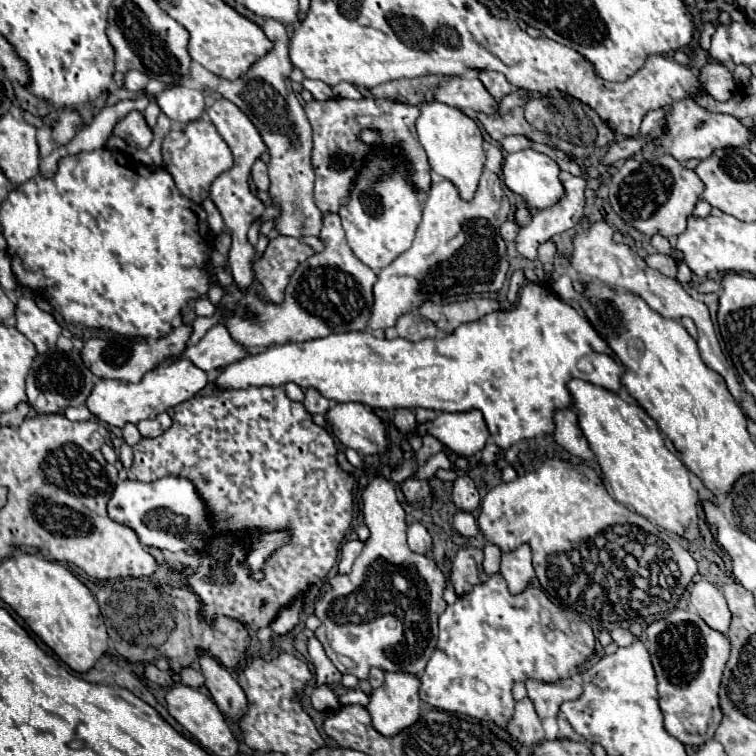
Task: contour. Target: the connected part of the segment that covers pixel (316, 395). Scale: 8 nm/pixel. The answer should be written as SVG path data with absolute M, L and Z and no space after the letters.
M305 389L305 399L303 399L303 405L307 409L307 413L325 413L331 405L329 399L325 399L317 389Z

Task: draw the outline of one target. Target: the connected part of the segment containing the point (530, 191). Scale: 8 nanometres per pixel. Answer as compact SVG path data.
M525 149L519 153L509 153L505 157L503 181L513 193L521 195L531 209L549 209L565 197L565 187L563 187L563 181L559 179L559 165L551 157L531 151L531 149Z

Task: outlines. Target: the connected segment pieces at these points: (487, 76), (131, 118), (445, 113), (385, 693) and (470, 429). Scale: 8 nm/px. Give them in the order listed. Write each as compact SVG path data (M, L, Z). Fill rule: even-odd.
M479 71L479 81L487 87L487 91L495 99L503 99L513 89L511 83L507 81L507 77L503 73L495 73L495 71Z
M129 111L121 121L117 121L117 125L111 131L113 137L139 137L139 139L125 139L131 147L135 149L145 149L151 145L153 133L145 123L145 117L139 111Z
M429 101L429 103L421 103L421 115L417 117L417 135L429 157L431 169L439 173L441 177L453 181L463 199L467 201L473 199L473 193L477 189L477 183L485 165L483 133L477 121L467 117L457 107L451 107L439 101Z
M385 673L385 683L369 695L367 711L373 727L393 737L419 719L419 679L409 673Z
M477 409L465 413L439 413L433 421L417 423L415 433L419 437L427 433L437 437L449 451L461 457L473 457L489 439L483 415Z

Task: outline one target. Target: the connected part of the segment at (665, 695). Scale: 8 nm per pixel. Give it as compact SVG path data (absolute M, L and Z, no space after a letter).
M673 609L667 617L649 623L647 649L659 683L659 707L669 735L683 745L703 745L723 721L719 685L729 659L729 639L705 625L705 621L683 609Z

